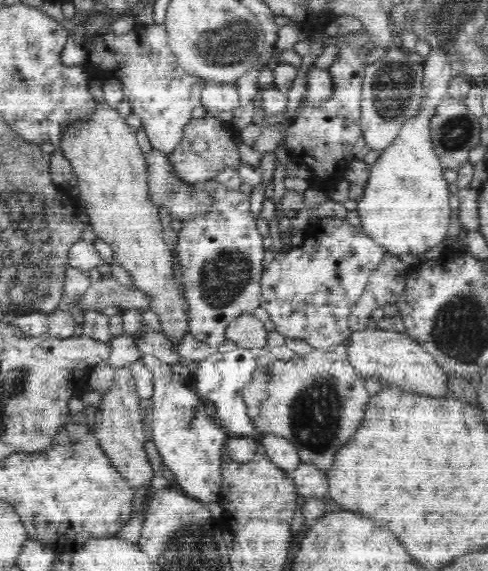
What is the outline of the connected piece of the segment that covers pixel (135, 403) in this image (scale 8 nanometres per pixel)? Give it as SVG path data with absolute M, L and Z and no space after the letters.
M129 365L119 368L116 372L113 386L107 394L102 395L102 401L98 406L95 420L94 435L103 449L103 452L111 459L115 470L134 488L139 490L141 486L149 484L154 477L151 463L145 452L145 432L141 423L142 414L141 398L135 388L135 379L131 375Z

